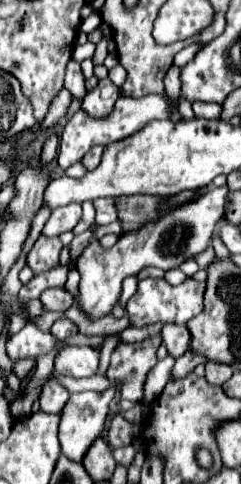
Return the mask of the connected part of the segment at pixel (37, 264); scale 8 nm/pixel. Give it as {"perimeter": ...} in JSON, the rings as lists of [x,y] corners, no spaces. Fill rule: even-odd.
{"perimeter":[[[40,235],[30,253],[26,255],[26,265],[34,271],[34,275],[46,273],[58,265],[58,257],[62,251],[62,241],[58,237]]]}

